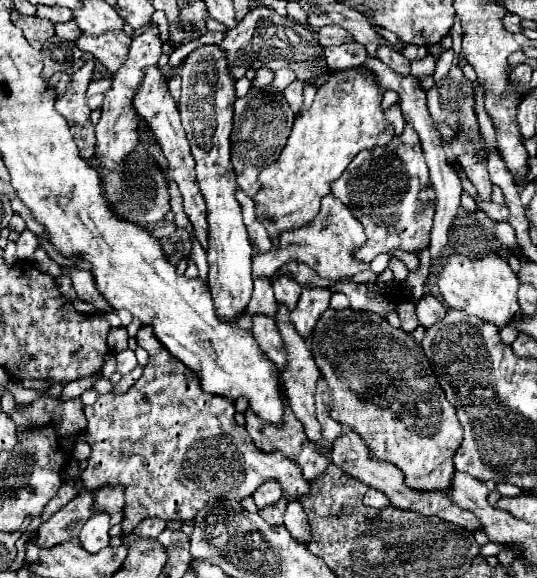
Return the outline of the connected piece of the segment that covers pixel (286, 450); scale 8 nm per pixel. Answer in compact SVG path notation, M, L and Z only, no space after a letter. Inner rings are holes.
M246 410L244 416L246 416L246 430L254 440L256 448L262 452L280 450L286 458L294 460L302 452L304 442L308 440L304 434L304 426L300 426L292 410L288 410L288 418L284 418L284 430L276 430L276 426L268 426L268 422L256 418L252 410Z

